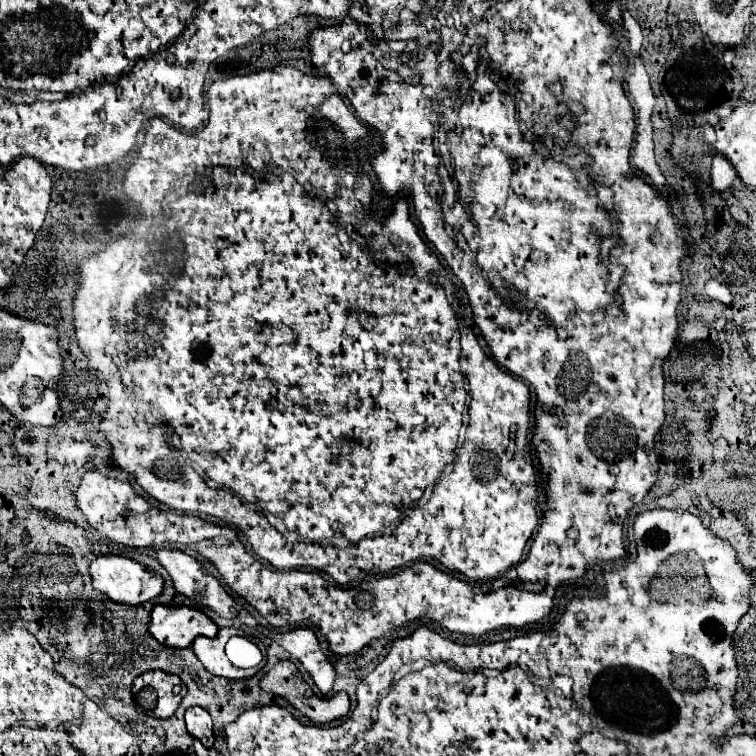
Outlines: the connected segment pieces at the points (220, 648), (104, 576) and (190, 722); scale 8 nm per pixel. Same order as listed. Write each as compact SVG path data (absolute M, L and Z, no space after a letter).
M234 627L220 629L214 639L208 639L208 637L194 639L190 649L198 657L198 661L206 667L206 671L210 671L212 675L218 675L224 679L248 679L248 677L256 675L260 669L236 669L230 665L228 659L224 659L224 645L232 635L244 637L246 633L240 629L234 629Z
M102 555L102 557L92 561L88 573L92 577L94 589L104 593L114 603L122 603L122 605L142 605L142 603L152 601L154 597L158 597L162 593L162 589L164 589L164 581L162 581L162 577L158 573L148 571L144 565L140 565L138 561L132 561L128 557Z
M190 707L186 709L186 729L192 737L200 739L204 747L214 745L214 731L212 731L212 719L208 711L202 707Z

